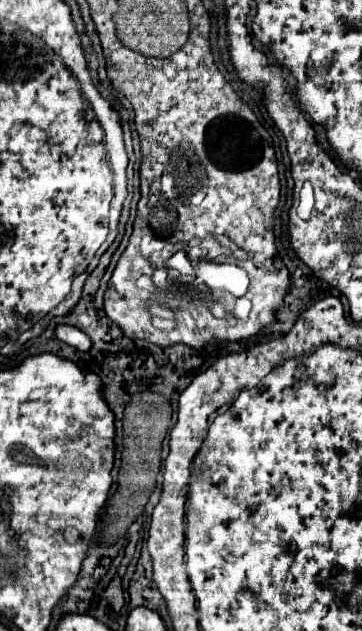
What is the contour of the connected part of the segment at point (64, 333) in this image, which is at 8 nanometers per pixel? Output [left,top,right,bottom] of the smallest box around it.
[56,325,92,351]

